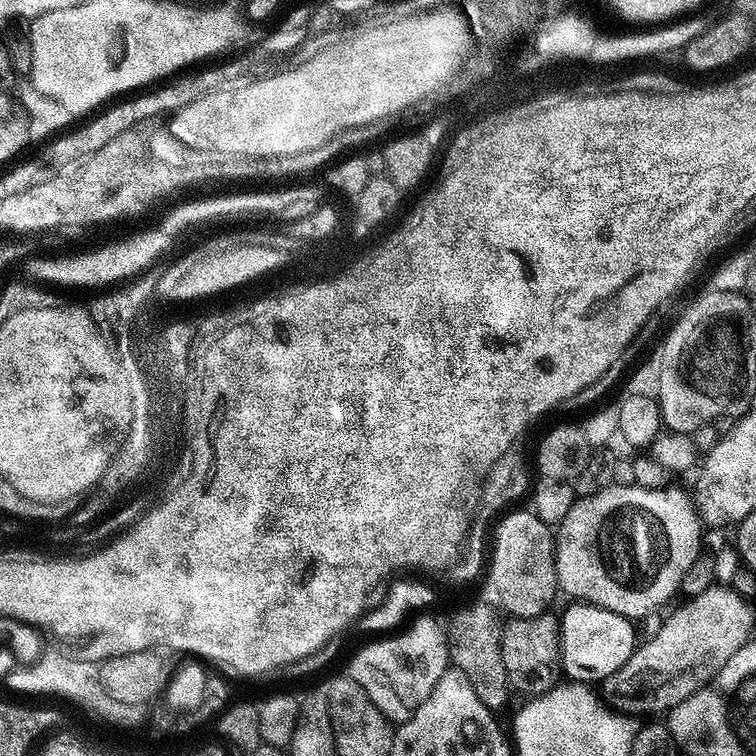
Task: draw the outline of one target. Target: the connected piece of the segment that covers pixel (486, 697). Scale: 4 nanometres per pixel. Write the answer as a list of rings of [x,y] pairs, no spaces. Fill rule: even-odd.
[[[483,603],[476,604],[473,608],[462,609],[457,614],[452,628],[450,624],[450,660],[455,667],[461,668],[471,677],[472,684],[478,690],[478,698],[482,698],[482,702],[486,702],[488,708],[500,710],[508,700],[508,692],[510,693],[500,645],[502,624],[501,621],[496,621],[497,609],[491,603]]]

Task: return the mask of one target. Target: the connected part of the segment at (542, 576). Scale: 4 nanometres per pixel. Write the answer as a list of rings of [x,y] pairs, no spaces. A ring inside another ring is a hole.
[[[514,513],[511,516],[498,520],[496,524],[496,536],[492,550],[492,560],[482,583],[484,582],[485,596],[489,601],[497,602],[497,605],[510,612],[511,617],[540,616],[547,611],[550,602],[558,594],[559,583],[556,572],[555,535],[551,525],[542,522],[536,513]]]

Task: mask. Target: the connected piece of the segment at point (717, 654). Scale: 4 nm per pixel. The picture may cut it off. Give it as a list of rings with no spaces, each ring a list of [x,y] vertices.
[[[713,586],[706,589],[702,594],[693,596],[683,601],[684,605],[681,608],[676,608],[664,621],[660,624],[660,629],[649,638],[648,641],[637,643],[635,650],[630,654],[630,658],[624,663],[621,668],[614,674],[610,674],[599,685],[598,692],[601,697],[606,701],[607,707],[615,710],[619,713],[627,714],[633,718],[640,718],[643,712],[661,712],[661,714],[667,713],[674,706],[678,706],[678,702],[686,702],[686,698],[690,698],[694,693],[703,688],[705,684],[711,684],[712,679],[718,675],[722,670],[722,666],[726,666],[726,662],[730,662],[730,658],[736,653],[736,651],[743,647],[745,643],[749,641],[750,636],[748,634],[752,630],[752,606],[744,599],[744,597],[738,595],[736,591],[730,586]]]

